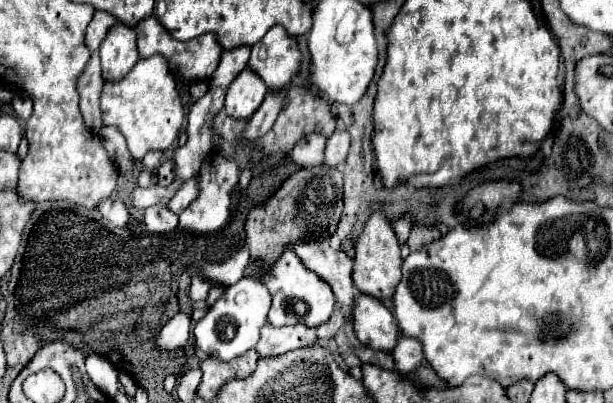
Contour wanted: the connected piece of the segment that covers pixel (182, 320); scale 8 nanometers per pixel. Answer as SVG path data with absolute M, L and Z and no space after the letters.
M190 313L174 315L158 335L158 347L166 351L174 351L186 345L190 333Z

